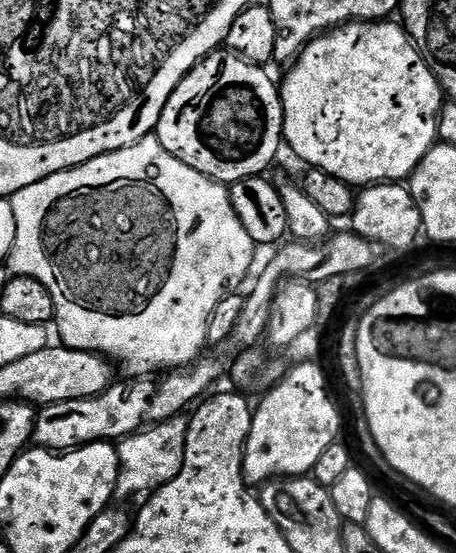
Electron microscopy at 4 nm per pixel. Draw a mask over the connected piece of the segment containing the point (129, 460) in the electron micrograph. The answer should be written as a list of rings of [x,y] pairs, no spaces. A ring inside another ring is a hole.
[[[181,414],[161,424],[145,426],[133,436],[126,436],[116,444],[116,453],[120,459],[120,473],[116,483],[116,496],[128,500],[135,492],[151,494],[156,489],[168,484],[184,465],[186,454],[186,434],[188,433],[188,416]]]

